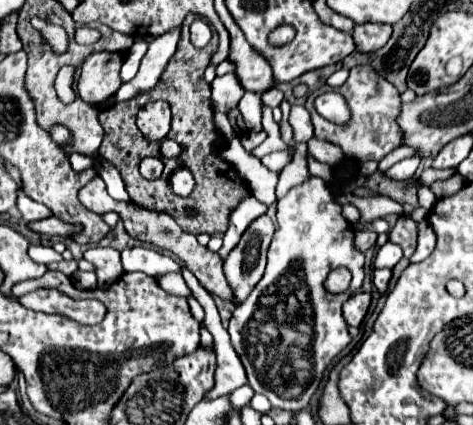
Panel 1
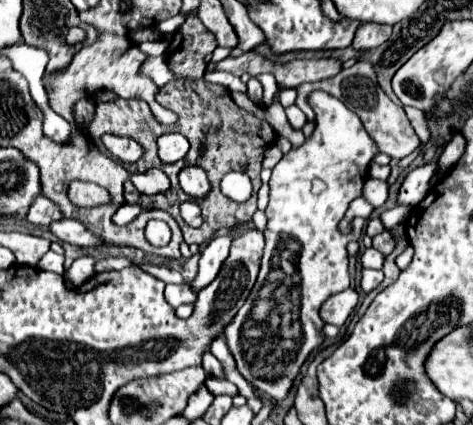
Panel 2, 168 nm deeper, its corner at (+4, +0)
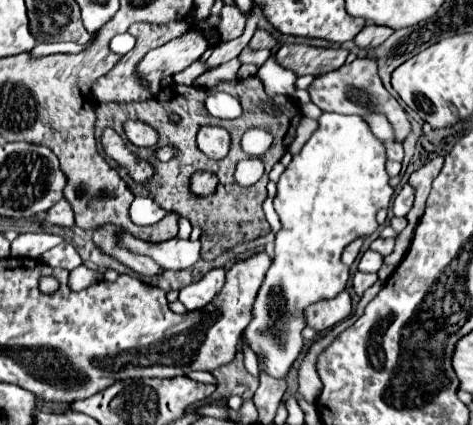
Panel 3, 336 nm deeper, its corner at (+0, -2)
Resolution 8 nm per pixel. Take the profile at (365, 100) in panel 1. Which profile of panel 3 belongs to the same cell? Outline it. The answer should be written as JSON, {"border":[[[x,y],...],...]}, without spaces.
{"border":[[[355,59],[353,63],[345,63],[343,67],[329,71],[321,77],[315,77],[309,85],[311,101],[321,111],[337,111],[345,115],[363,115],[365,113],[381,113],[387,117],[387,121],[393,125],[393,137],[397,143],[403,143],[407,135],[411,133],[411,123],[407,119],[405,109],[399,105],[399,101],[383,87],[379,75],[377,75],[377,61],[375,59]]]}

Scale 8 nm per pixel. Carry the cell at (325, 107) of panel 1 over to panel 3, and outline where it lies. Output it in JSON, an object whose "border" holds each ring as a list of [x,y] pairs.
{"border":[[[323,113],[319,117],[319,129],[311,135],[305,147],[293,155],[291,163],[285,167],[279,183],[277,195],[273,199],[275,211],[281,221],[281,229],[275,233],[275,257],[265,275],[265,281],[257,293],[253,305],[253,321],[245,327],[241,341],[257,355],[259,365],[265,367],[265,373],[273,379],[283,379],[293,361],[299,357],[305,339],[301,331],[305,325],[305,309],[313,301],[323,297],[339,295],[349,281],[349,267],[341,263],[341,251],[355,239],[365,239],[367,235],[379,229],[375,213],[389,207],[395,189],[389,187],[389,175],[385,171],[385,145],[373,137],[369,125],[359,115],[341,115],[341,113]]]}

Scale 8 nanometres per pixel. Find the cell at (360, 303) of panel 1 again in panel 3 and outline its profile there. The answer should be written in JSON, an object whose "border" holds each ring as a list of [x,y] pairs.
{"border":[[[347,291],[339,293],[333,299],[323,299],[305,309],[307,325],[317,331],[333,329],[337,323],[345,321],[351,315],[351,295]]]}

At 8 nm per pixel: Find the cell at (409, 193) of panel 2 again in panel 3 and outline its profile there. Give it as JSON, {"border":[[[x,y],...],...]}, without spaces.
{"border":[[[403,185],[403,189],[397,193],[397,197],[393,199],[393,205],[391,205],[391,211],[393,215],[397,217],[405,217],[413,205],[413,199],[415,199],[415,189],[411,185]]]}

